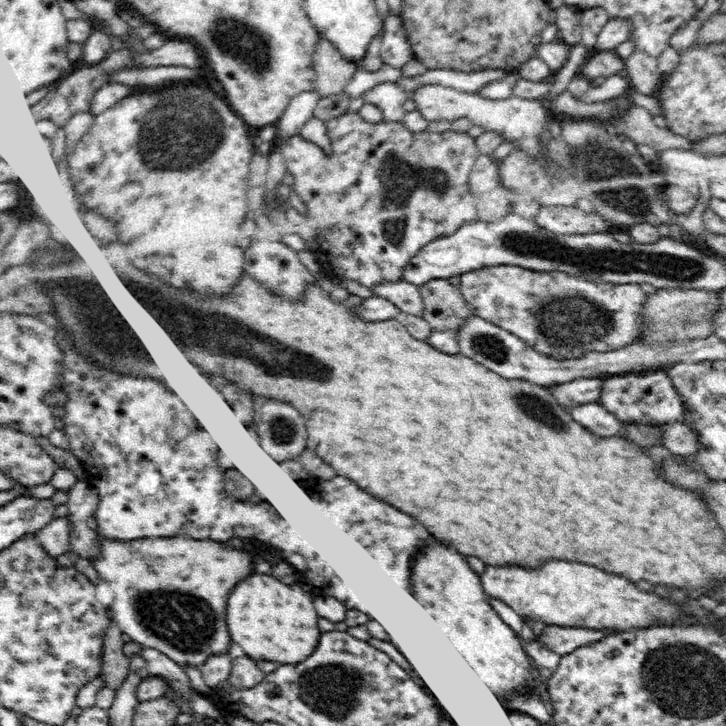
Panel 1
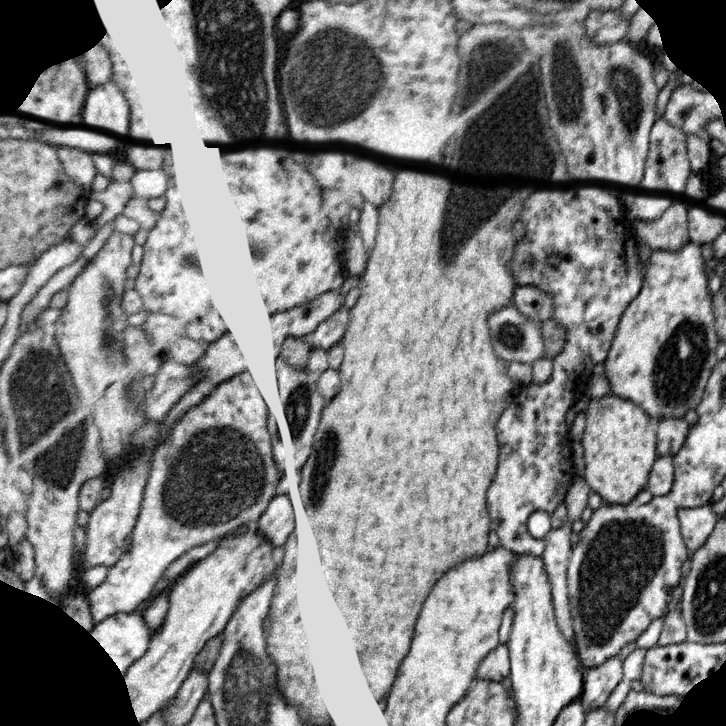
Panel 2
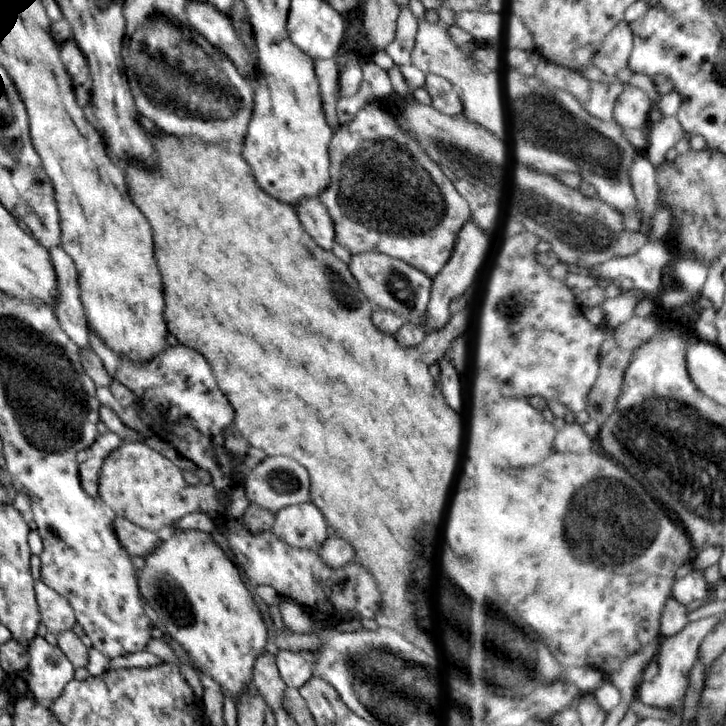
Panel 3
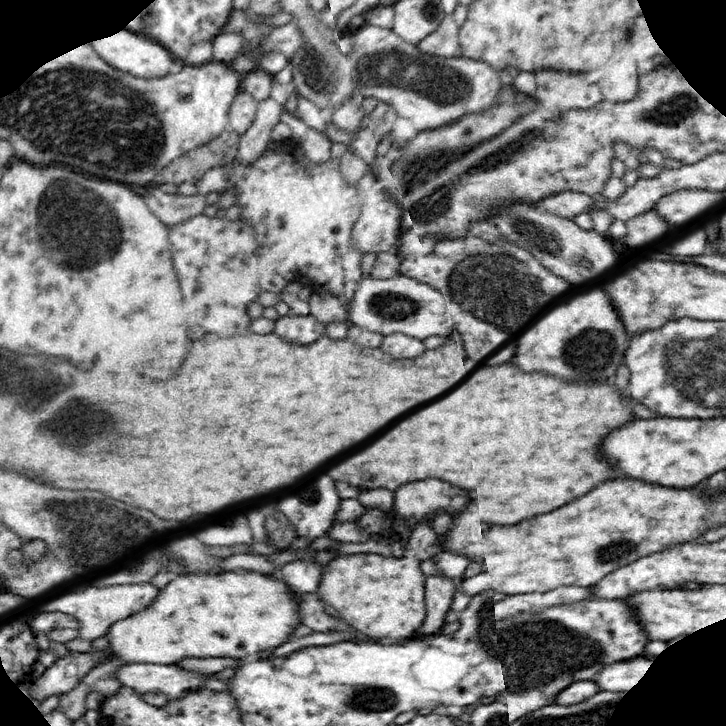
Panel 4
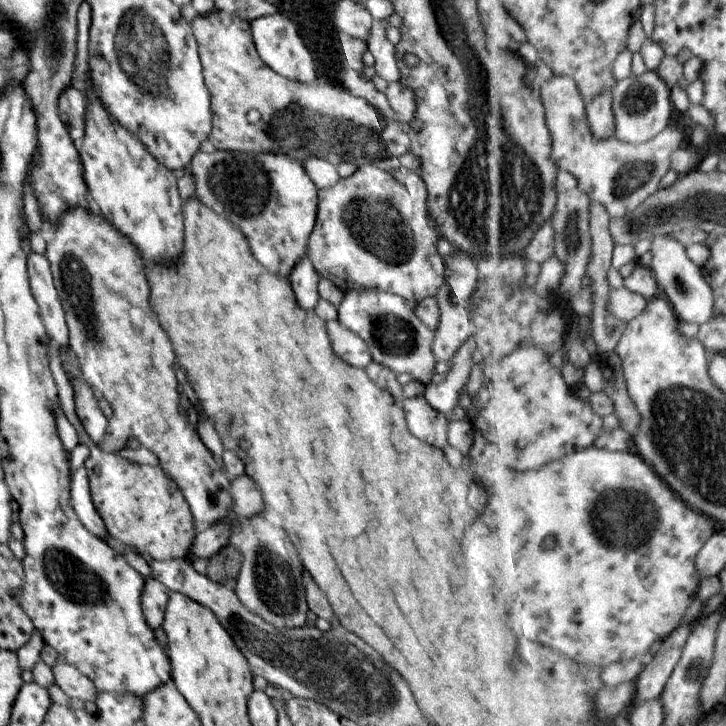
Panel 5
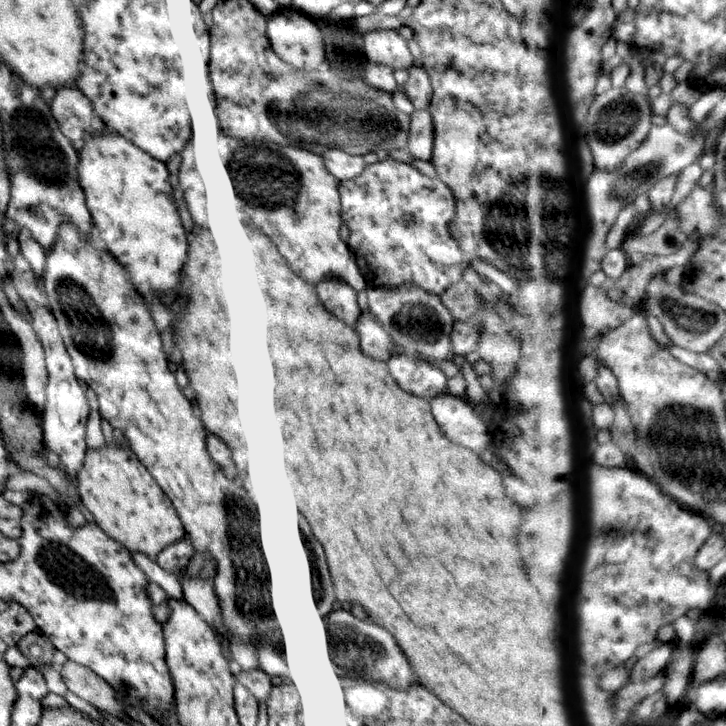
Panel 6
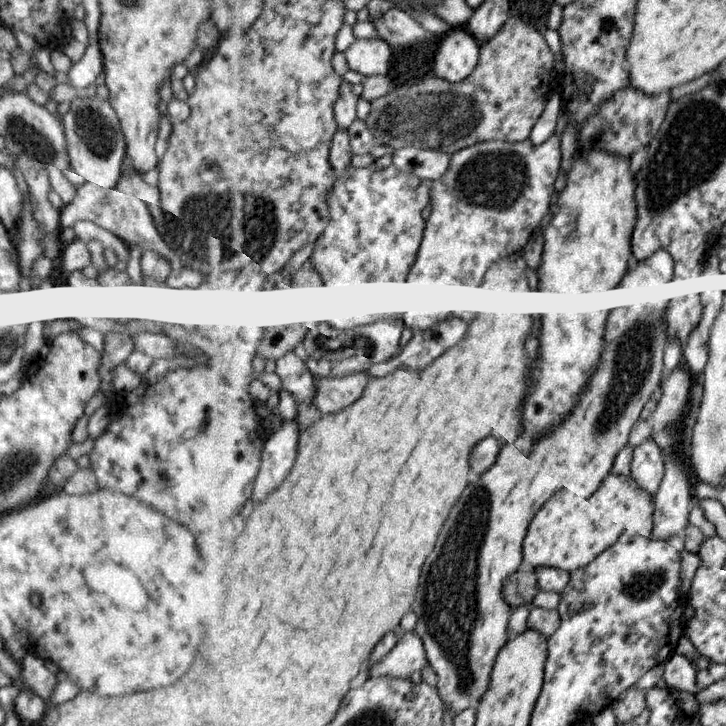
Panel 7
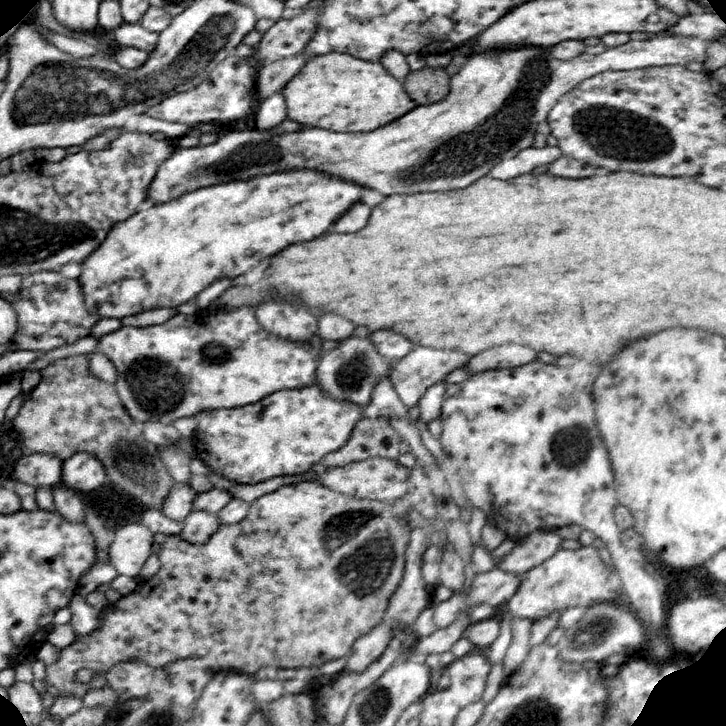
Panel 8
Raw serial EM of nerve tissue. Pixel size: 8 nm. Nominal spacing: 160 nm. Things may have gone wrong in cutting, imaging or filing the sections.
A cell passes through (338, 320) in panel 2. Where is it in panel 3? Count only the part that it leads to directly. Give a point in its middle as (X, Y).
(473, 247)

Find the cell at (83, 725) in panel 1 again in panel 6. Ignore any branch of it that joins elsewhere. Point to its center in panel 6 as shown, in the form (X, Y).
(30, 688)

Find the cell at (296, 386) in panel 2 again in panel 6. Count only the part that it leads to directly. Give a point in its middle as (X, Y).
(418, 321)

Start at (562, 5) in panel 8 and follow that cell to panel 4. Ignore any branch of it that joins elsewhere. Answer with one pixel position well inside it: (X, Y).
(235, 616)

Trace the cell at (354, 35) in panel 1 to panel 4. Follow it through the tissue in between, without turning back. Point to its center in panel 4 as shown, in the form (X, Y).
(123, 49)

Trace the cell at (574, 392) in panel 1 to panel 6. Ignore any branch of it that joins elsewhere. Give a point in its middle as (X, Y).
(341, 300)

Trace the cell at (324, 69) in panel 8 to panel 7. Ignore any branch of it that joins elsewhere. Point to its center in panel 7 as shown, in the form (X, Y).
(589, 513)

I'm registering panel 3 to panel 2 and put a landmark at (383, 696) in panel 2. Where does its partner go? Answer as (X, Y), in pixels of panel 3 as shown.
(112, 136)

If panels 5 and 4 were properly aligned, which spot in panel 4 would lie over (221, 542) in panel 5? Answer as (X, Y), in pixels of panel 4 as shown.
(294, 545)

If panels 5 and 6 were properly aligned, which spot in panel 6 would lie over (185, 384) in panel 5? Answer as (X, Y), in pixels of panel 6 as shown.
(177, 372)

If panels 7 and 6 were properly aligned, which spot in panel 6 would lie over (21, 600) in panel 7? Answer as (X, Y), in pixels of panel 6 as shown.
(677, 579)

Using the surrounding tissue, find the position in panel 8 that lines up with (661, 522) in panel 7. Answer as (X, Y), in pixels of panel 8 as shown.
(288, 55)

